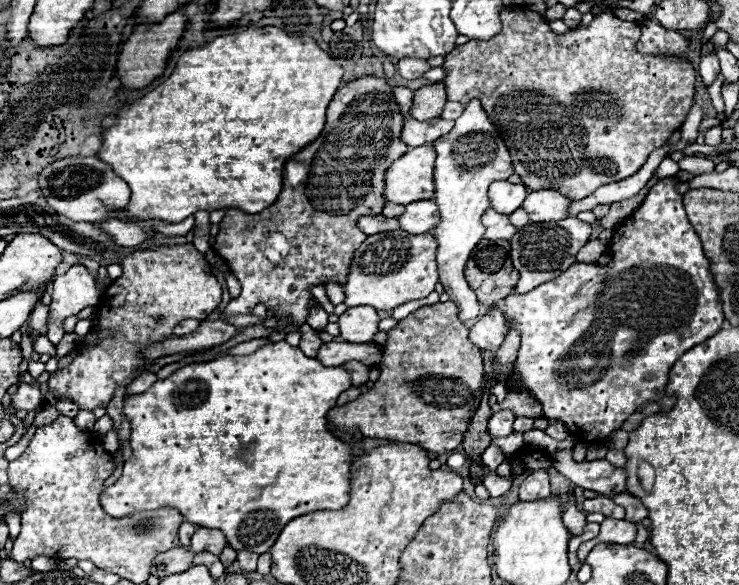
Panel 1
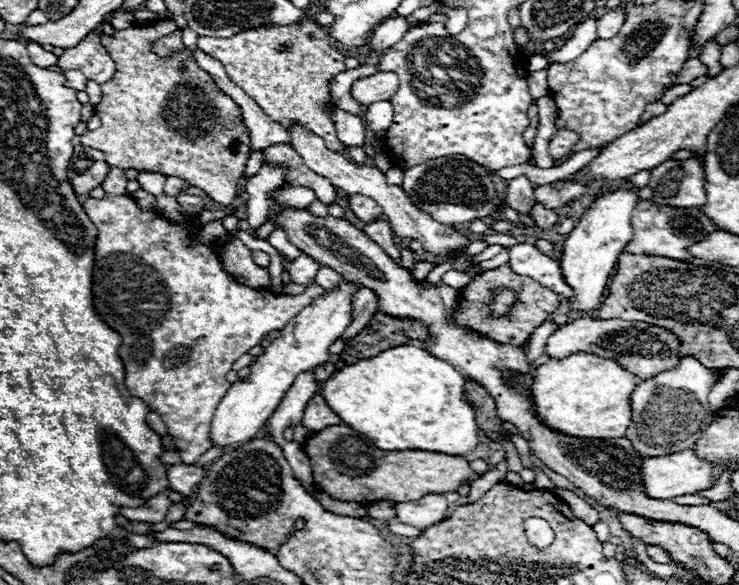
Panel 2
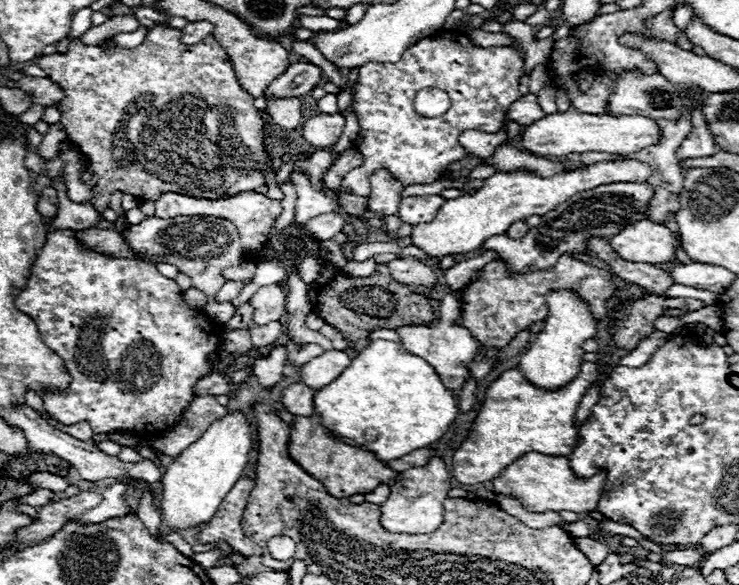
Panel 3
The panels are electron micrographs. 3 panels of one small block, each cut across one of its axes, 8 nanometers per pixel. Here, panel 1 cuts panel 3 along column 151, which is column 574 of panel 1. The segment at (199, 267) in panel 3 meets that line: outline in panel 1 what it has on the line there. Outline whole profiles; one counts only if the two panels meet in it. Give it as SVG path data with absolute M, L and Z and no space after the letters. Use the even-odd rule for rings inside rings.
M568 216L564 220L552 220L552 222L538 222L528 224L516 232L516 238L512 238L510 246L510 258L514 268L520 272L520 280L516 284L516 294L526 294L528 290L534 290L536 286L550 282L552 278L558 278L568 266L576 262L576 254L580 246L584 246L590 240L592 226L588 222L582 222L574 216Z

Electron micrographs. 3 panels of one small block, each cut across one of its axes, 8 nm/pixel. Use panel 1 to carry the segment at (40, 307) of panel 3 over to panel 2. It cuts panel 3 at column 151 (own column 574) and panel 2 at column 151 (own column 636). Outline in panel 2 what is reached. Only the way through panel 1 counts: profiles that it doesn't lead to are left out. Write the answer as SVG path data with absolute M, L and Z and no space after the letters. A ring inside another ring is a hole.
M106 194L102 200L86 198L82 206L94 226L98 226L96 262L92 272L94 304L98 316L108 326L112 326L112 330L122 334L120 358L126 366L124 386L132 396L142 398L152 410L160 414L168 434L176 442L178 456L184 460L184 464L194 464L212 446L210 422L214 418L216 406L230 388L226 374L232 370L232 364L242 354L248 354L250 348L258 346L268 332L282 330L302 308L312 302L312 298L322 294L322 286L312 282L306 292L298 296L272 296L268 290L248 288L236 282L234 276L224 270L222 258L214 244L198 244L194 240L202 226L198 218L172 224L156 210L142 210L130 194ZM120 254L130 254L134 260L142 262L120 262Z

